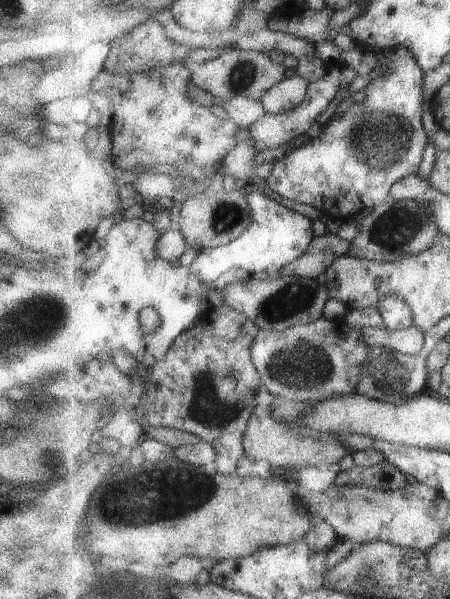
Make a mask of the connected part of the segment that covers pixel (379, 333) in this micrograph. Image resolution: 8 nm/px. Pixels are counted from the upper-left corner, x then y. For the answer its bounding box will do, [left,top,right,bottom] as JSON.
[364,324,426,355]

